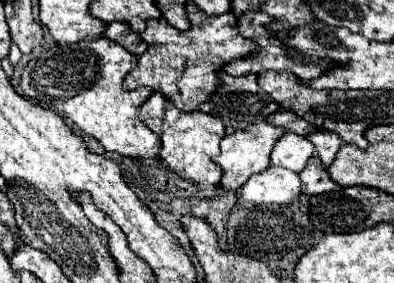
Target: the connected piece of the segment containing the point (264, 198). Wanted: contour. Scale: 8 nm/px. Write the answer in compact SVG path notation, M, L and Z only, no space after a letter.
M269 166L265 172L253 174L241 188L241 198L255 204L291 204L301 194L299 174L277 166Z

